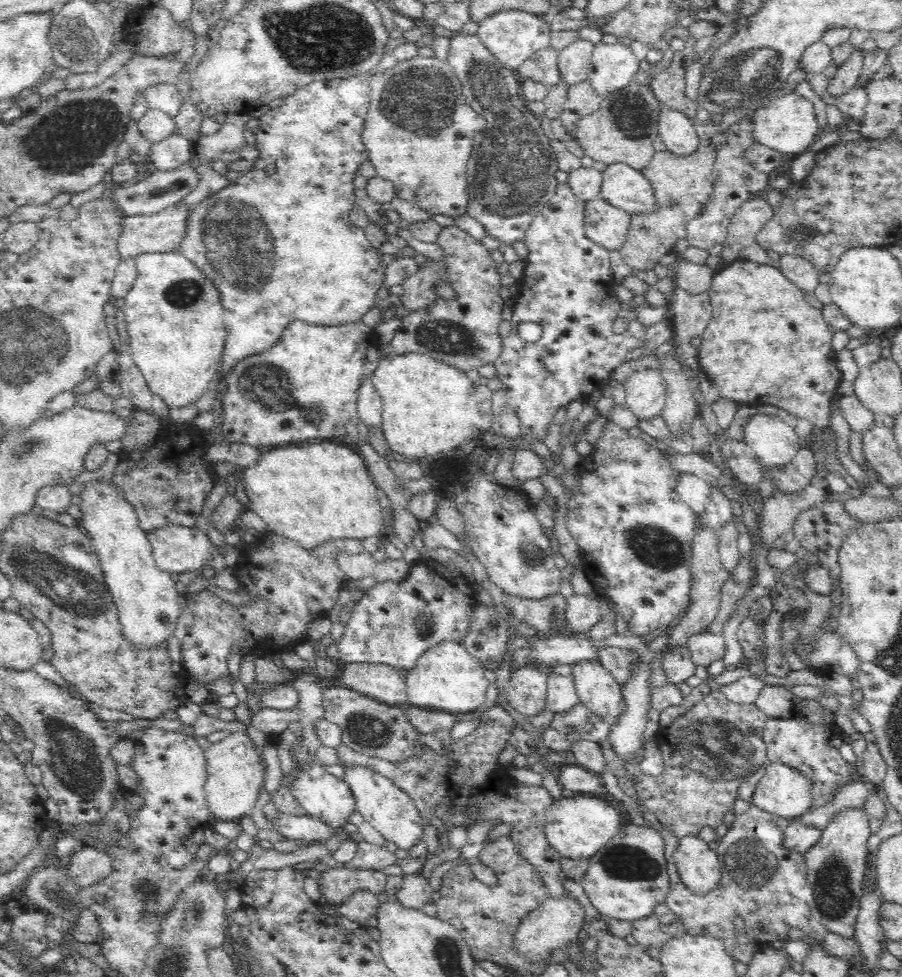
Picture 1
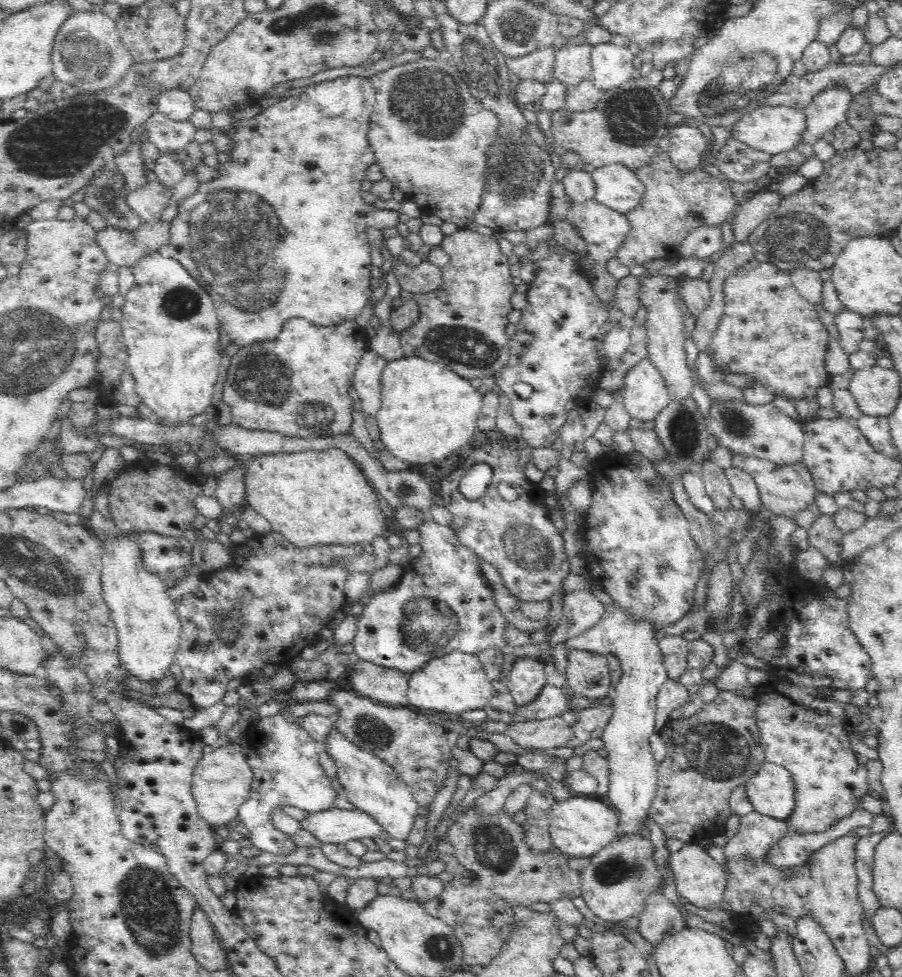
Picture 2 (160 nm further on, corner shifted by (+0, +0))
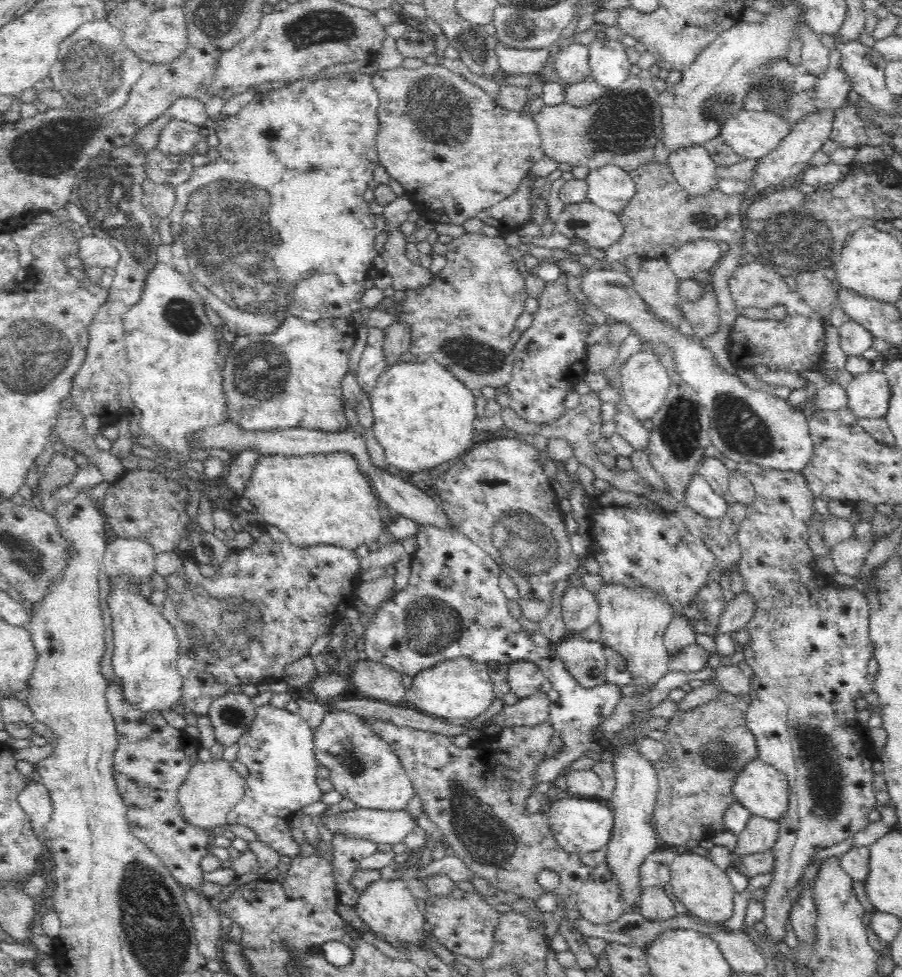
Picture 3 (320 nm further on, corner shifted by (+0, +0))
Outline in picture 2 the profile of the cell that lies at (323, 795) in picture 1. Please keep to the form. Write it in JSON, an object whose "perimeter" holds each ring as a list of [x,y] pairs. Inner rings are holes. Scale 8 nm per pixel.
{"perimeter":[[[278,713],[249,724],[243,738],[250,748],[247,753],[248,763],[254,771],[254,778],[250,799],[239,811],[240,828],[248,834],[256,849],[288,856],[297,847],[291,836],[282,833],[272,824],[273,810],[292,806],[306,813],[320,813],[336,808],[339,794],[320,764],[317,742],[301,727],[300,722],[288,720]]]}

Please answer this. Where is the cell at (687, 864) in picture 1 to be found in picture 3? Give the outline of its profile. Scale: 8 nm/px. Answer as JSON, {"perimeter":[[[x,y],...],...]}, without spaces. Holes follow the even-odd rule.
{"perimeter":[[[680,854],[672,864],[671,878],[675,896],[698,918],[722,922],[732,916],[736,908],[735,889],[725,870],[716,866],[712,860],[698,854]]]}

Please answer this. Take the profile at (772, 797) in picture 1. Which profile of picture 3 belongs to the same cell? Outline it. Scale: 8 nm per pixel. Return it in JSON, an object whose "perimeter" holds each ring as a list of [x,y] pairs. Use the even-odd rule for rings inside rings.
{"perimeter":[[[756,758],[746,764],[732,788],[736,801],[754,816],[778,821],[789,808],[788,782],[786,773]]]}

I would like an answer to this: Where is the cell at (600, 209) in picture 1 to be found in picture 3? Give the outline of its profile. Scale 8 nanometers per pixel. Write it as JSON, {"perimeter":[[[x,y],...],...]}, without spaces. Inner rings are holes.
{"perimeter":[[[587,198],[567,204],[555,221],[556,230],[570,238],[572,243],[608,250],[624,234],[624,223],[618,213],[604,210]]]}

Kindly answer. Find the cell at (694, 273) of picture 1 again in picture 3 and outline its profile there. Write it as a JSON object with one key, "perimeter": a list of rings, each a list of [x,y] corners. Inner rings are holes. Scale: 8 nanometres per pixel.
{"perimeter":[[[704,288],[695,301],[682,297],[681,310],[684,318],[692,325],[694,336],[700,340],[716,332],[720,326],[717,296],[710,288]]]}

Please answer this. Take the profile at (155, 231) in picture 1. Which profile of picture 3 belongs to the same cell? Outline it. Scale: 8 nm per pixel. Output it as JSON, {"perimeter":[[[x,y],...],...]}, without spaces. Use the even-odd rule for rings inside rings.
{"perimeter":[[[84,235],[80,240],[80,260],[86,266],[104,267],[111,271],[120,262],[120,251],[112,243],[96,235]]]}

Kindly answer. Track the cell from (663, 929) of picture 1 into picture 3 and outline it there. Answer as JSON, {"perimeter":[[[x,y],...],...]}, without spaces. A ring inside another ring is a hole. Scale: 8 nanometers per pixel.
{"perimeter":[[[646,888],[640,894],[640,908],[638,912],[652,922],[666,922],[674,920],[678,915],[674,909],[672,898],[663,888]]]}

